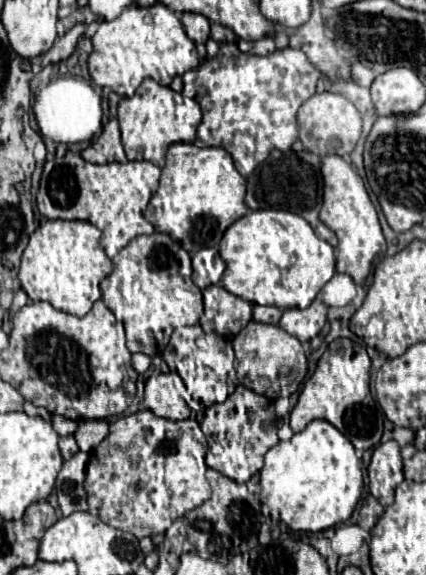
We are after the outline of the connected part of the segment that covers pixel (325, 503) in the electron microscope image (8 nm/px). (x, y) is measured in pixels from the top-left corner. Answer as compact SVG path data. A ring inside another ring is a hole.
M313 420L305 426L303 432L293 434L293 438L287 442L279 442L265 454L265 464L259 472L259 486L261 486L261 494L265 496L267 506L291 530L319 532L319 530L327 530L351 516L351 512L363 492L361 462L355 456L355 448L349 442L349 438L345 438L331 422Z

